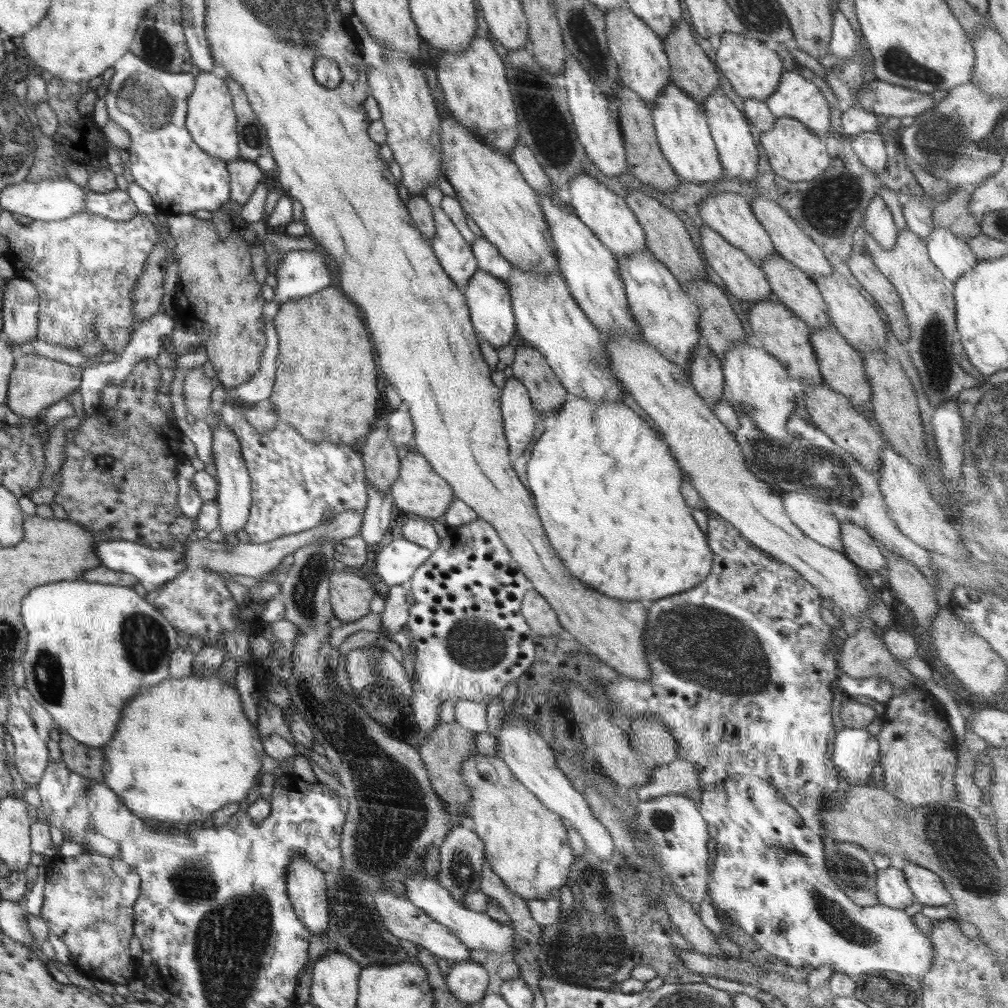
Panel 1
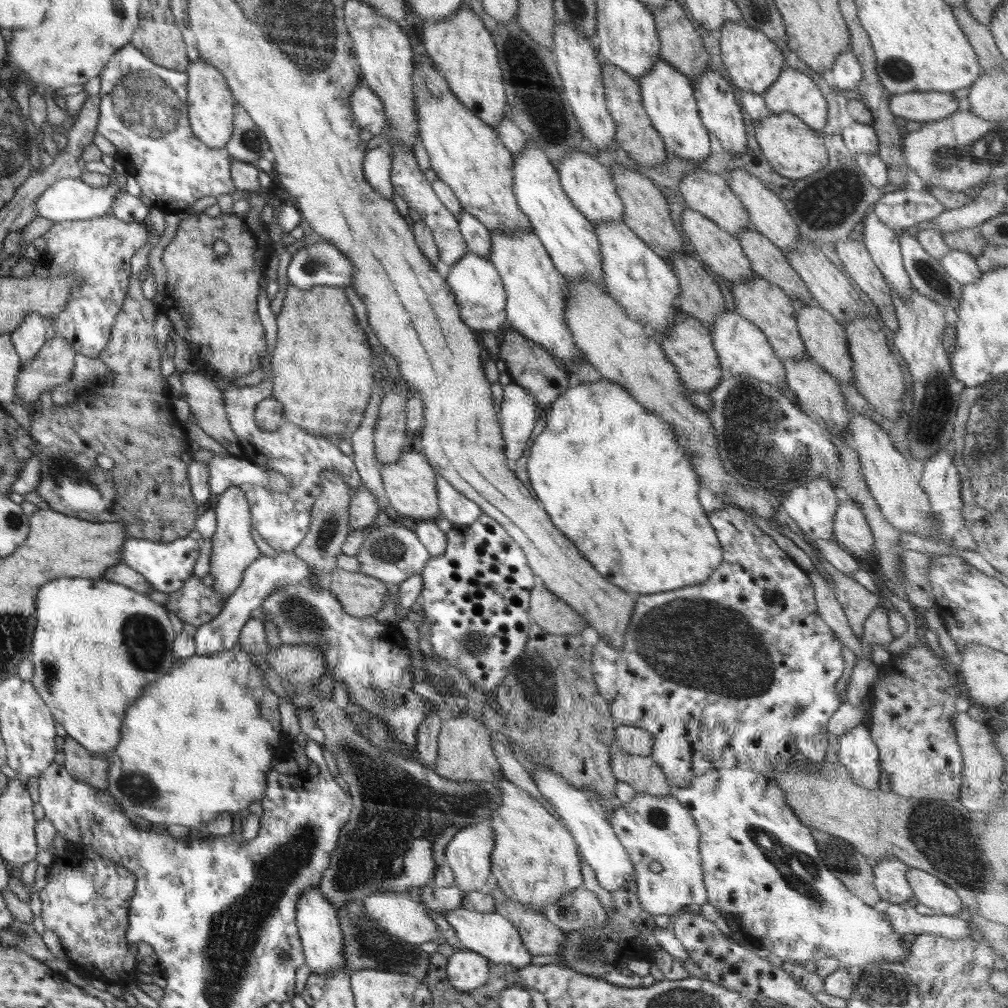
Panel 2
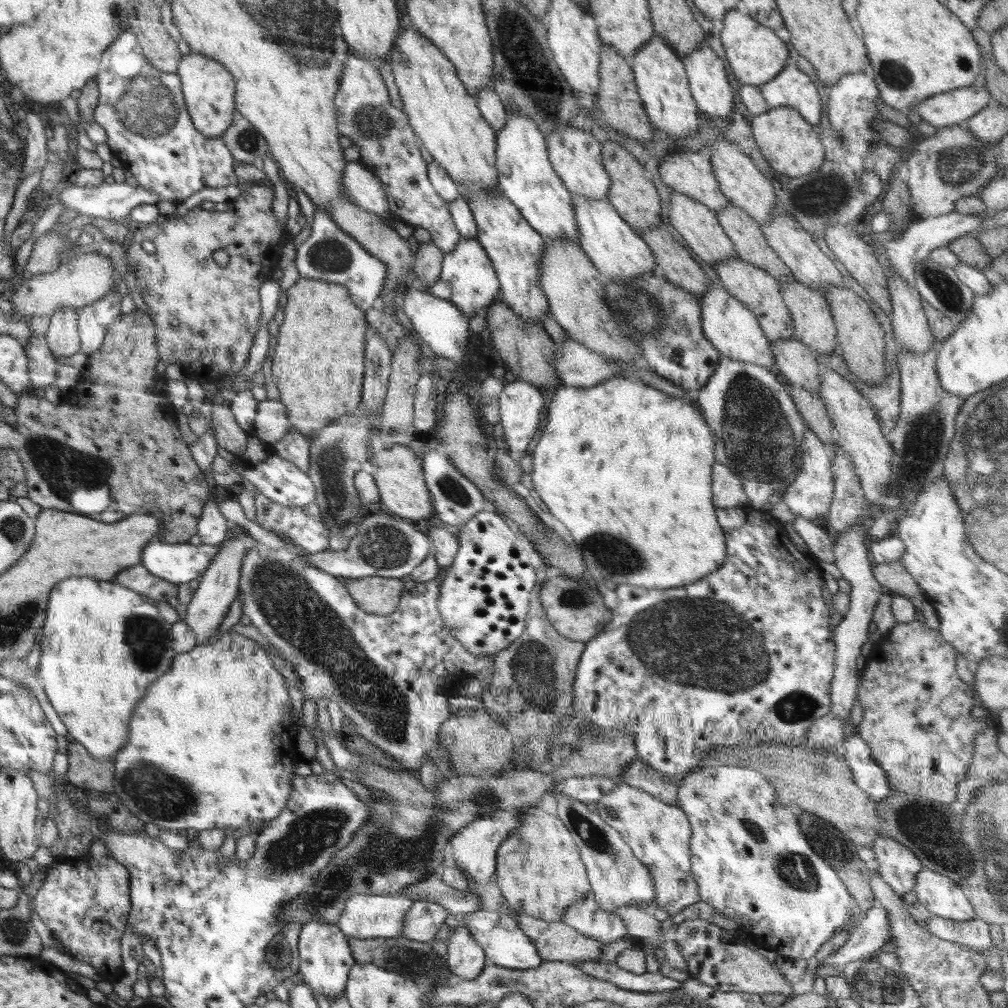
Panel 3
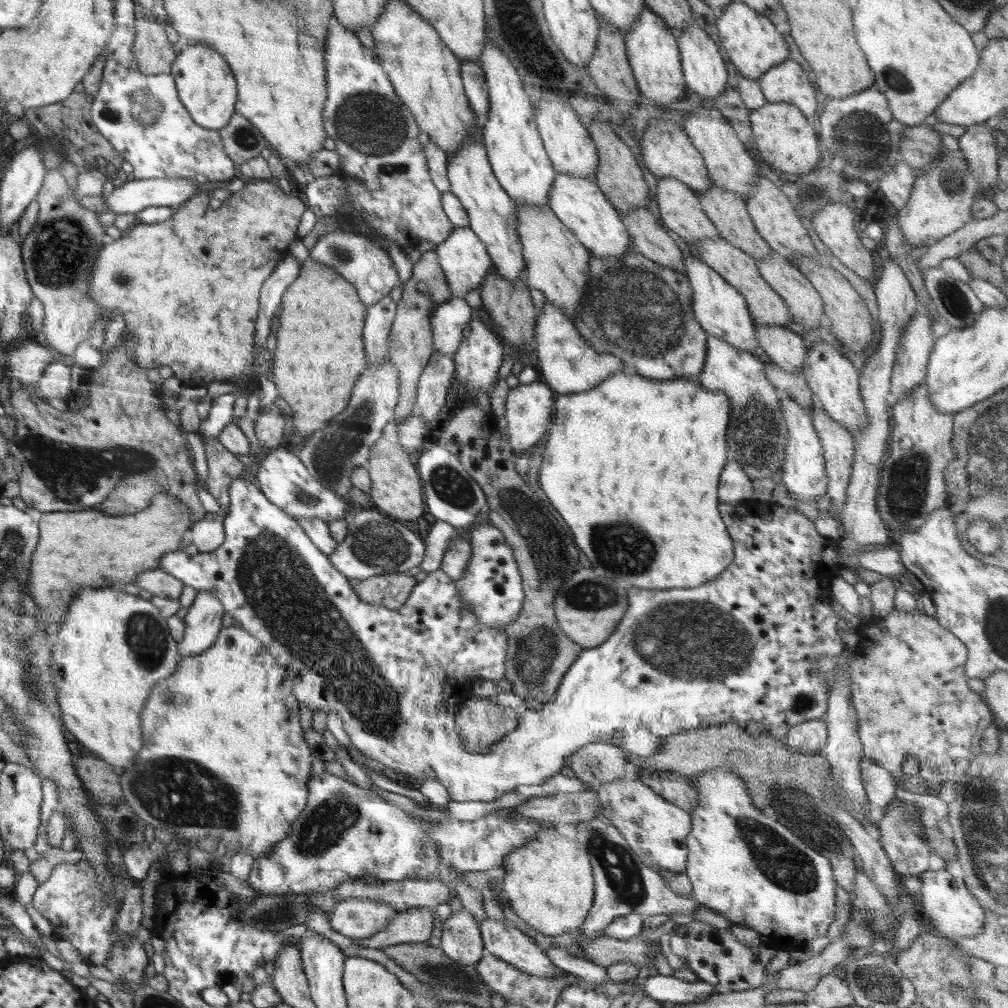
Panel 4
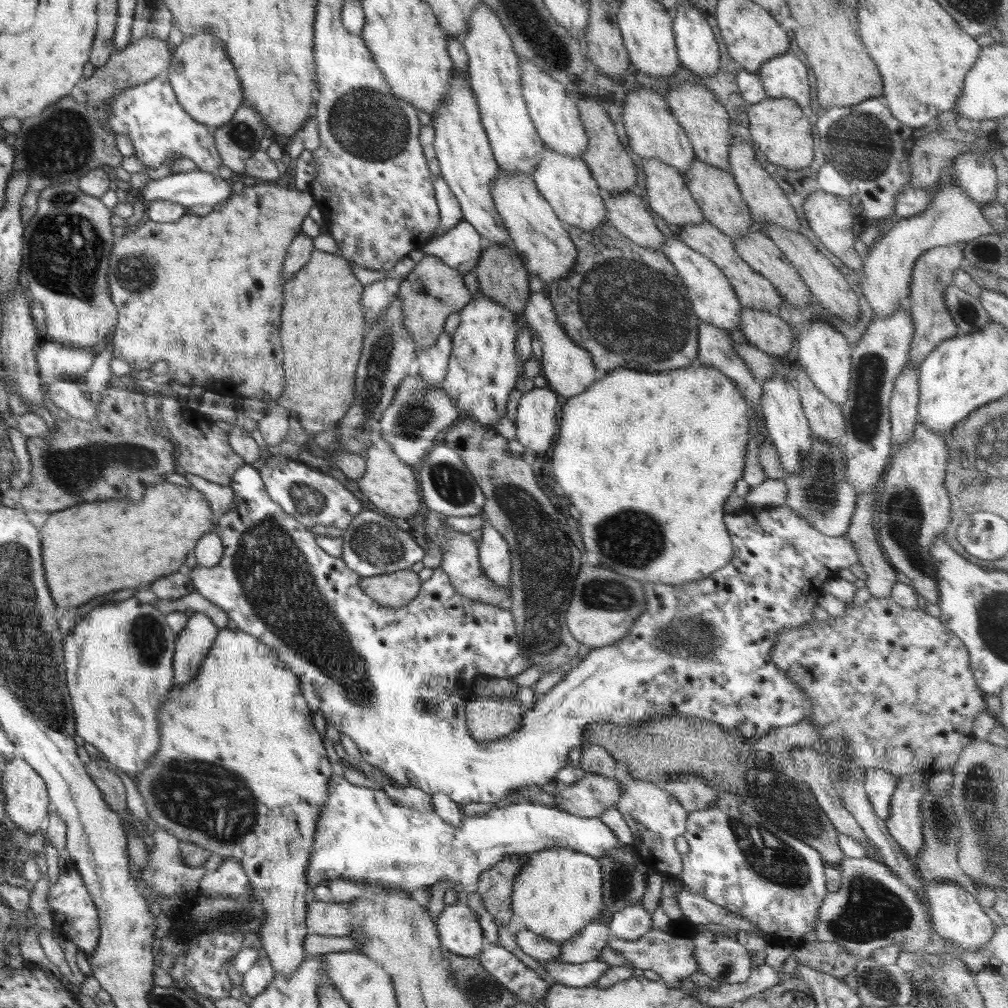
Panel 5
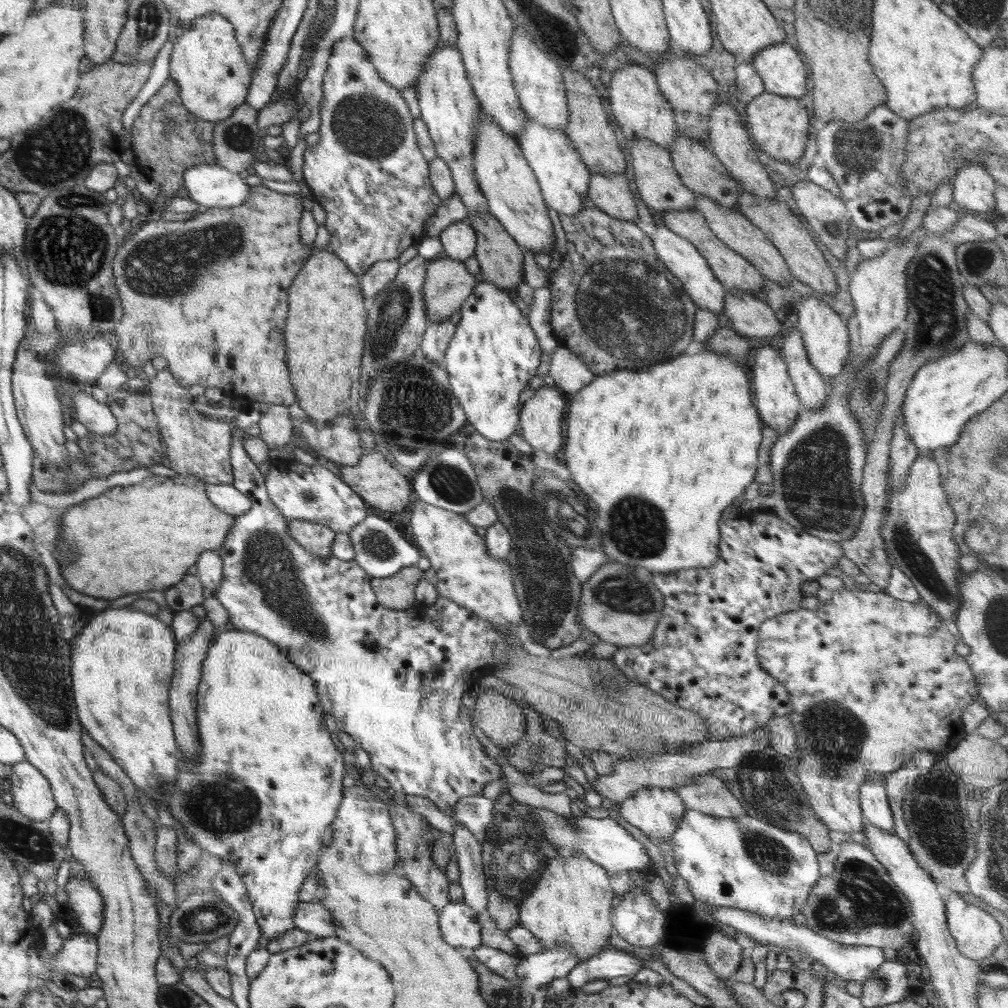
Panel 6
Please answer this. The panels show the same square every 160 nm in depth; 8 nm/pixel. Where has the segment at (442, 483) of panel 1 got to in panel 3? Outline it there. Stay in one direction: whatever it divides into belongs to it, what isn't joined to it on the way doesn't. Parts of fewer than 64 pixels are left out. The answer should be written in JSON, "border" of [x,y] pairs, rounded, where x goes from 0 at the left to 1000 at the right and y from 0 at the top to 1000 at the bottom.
{"border":[[[392,440],[389,444],[370,449],[366,457],[370,462],[368,471],[376,486],[376,496],[387,508],[409,517],[415,517],[430,510],[431,502],[419,468],[419,460],[408,443]]]}

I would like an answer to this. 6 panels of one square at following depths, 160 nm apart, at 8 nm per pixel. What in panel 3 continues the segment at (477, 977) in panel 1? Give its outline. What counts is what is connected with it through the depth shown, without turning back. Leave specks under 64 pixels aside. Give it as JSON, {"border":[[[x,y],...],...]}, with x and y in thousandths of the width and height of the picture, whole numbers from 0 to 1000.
{"border":[[[452,920],[442,935],[445,961],[462,972],[472,970],[483,956],[481,944],[466,929],[465,923]]]}

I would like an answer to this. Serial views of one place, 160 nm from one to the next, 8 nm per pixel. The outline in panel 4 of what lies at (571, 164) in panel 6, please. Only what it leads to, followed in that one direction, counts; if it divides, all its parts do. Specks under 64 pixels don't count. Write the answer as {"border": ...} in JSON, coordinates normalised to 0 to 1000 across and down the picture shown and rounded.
{"border":[[[561,171],[551,174],[550,183],[544,191],[545,205],[550,213],[568,231],[573,240],[593,256],[620,254],[629,247],[625,231],[619,225],[608,202],[593,187],[590,179],[582,175],[567,175]]]}

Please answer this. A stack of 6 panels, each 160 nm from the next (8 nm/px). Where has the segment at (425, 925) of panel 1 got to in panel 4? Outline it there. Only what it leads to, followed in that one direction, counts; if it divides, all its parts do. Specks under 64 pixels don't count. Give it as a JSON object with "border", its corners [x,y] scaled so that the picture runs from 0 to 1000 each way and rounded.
{"border":[[[366,891],[338,893],[325,907],[327,919],[339,929],[361,932],[379,925],[392,904],[383,894]]]}

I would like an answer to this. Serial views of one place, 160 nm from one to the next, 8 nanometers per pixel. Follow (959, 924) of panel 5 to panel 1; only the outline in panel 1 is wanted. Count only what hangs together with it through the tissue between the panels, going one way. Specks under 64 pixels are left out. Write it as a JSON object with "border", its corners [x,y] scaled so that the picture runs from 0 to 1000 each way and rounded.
{"border":[[[897,854],[894,864],[909,894],[921,899],[944,896],[944,891],[936,878],[936,873],[924,863],[906,855]]]}

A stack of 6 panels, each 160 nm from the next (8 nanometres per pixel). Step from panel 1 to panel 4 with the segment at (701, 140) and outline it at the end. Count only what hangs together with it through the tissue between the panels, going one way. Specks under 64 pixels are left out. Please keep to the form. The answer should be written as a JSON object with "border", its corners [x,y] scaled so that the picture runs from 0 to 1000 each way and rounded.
{"border":[[[642,7],[630,20],[628,29],[619,35],[622,57],[632,88],[637,95],[655,105],[678,98],[682,93],[671,34]]]}

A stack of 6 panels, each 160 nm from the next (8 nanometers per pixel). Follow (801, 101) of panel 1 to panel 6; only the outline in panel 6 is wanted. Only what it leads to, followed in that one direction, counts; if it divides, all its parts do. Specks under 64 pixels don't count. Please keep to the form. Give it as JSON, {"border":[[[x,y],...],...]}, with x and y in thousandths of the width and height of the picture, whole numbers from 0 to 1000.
{"border":[[[779,41],[765,44],[751,52],[745,63],[756,79],[759,91],[797,100],[801,92],[801,68],[798,65],[798,58],[794,55],[794,52],[790,52],[784,44]]]}

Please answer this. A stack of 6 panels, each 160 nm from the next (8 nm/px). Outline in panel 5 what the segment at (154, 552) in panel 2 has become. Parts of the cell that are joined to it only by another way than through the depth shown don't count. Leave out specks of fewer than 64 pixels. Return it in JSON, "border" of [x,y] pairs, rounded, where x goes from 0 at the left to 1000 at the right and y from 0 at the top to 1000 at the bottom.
{"border":[[[241,460],[240,464],[237,464],[230,471],[227,482],[233,490],[233,503],[232,506],[216,512],[215,525],[221,540],[221,552],[218,558],[212,563],[202,563],[202,562],[195,561],[188,565],[183,560],[181,564],[183,569],[187,570],[187,574],[190,576],[194,587],[224,606],[226,614],[234,619],[234,624],[239,624],[270,643],[275,652],[298,675],[300,691],[304,692],[306,702],[312,707],[319,708],[325,714],[324,716],[329,716],[331,722],[346,730],[358,745],[359,754],[383,766],[399,781],[412,780],[426,789],[439,786],[451,797],[465,803],[476,803],[485,797],[493,797],[500,793],[502,786],[514,783],[516,780],[541,779],[544,775],[550,774],[552,767],[560,762],[566,754],[566,750],[570,750],[571,746],[577,742],[579,726],[587,716],[628,721],[634,716],[644,714],[644,712],[656,712],[658,708],[670,706],[677,710],[690,710],[694,713],[703,714],[744,733],[748,730],[758,730],[770,722],[783,721],[791,716],[801,714],[805,710],[804,694],[800,694],[800,690],[791,679],[767,658],[765,643],[768,641],[770,630],[776,624],[798,622],[798,620],[809,615],[806,605],[811,600],[811,594],[817,587],[817,579],[822,574],[831,571],[833,564],[843,564],[845,561],[852,561],[848,542],[840,530],[832,533],[819,532],[780,501],[771,501],[772,516],[770,518],[756,518],[756,520],[746,510],[734,510],[732,512],[730,508],[719,509],[717,515],[727,540],[724,559],[706,567],[704,571],[700,571],[698,574],[680,579],[665,580],[641,577],[637,583],[641,589],[642,602],[640,608],[625,623],[625,629],[621,629],[612,638],[585,643],[580,648],[580,652],[570,662],[567,662],[544,688],[535,691],[531,700],[520,706],[516,723],[497,733],[474,737],[459,723],[459,708],[463,698],[460,672],[475,668],[476,671],[506,674],[526,662],[526,656],[518,649],[513,636],[512,620],[510,620],[505,602],[470,597],[470,595],[464,595],[454,590],[450,587],[443,569],[437,563],[430,564],[431,569],[427,575],[418,577],[416,589],[407,598],[399,600],[397,603],[379,601],[359,586],[357,581],[359,571],[345,564],[336,552],[327,552],[319,547],[307,523],[296,518],[291,512],[284,510],[280,503],[267,493],[256,465],[250,460]]]}

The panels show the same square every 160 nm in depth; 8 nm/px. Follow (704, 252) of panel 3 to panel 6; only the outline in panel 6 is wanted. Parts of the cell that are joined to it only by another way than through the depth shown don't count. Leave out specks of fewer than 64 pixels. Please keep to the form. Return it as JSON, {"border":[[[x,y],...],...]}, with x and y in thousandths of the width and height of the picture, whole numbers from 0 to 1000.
{"border":[[[641,138],[623,143],[630,171],[630,182],[637,198],[644,207],[651,209],[687,209],[689,208],[690,192],[675,179],[669,167],[663,149]]]}

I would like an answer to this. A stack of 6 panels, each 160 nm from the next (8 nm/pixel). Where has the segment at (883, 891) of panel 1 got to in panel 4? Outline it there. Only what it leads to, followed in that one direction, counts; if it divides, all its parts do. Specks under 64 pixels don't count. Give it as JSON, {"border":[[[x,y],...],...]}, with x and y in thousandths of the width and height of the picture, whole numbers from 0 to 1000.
{"border":[[[890,791],[883,796],[880,801],[878,811],[869,817],[872,822],[874,840],[886,857],[886,863],[889,864],[894,873],[899,872],[900,869],[911,868],[921,863],[921,852],[923,849],[923,840],[921,834],[915,827],[915,806],[912,806],[909,798],[906,798],[906,804],[901,805],[899,799],[895,797]]]}

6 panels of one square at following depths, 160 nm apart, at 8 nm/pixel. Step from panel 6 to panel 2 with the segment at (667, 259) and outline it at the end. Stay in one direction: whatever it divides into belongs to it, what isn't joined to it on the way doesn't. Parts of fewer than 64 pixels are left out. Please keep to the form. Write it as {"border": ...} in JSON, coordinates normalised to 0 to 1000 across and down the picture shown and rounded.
{"border":[[[719,305],[719,309],[710,314],[704,329],[708,347],[718,368],[721,367],[726,373],[743,373],[771,385],[779,385],[779,363],[768,352],[760,332],[748,320],[736,315],[730,308]]]}

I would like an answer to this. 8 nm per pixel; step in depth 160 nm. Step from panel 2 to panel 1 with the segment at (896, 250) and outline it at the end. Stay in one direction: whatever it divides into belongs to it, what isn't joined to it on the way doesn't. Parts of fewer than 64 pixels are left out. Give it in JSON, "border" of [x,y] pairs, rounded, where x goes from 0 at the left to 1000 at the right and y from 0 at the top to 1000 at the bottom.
{"border":[[[873,193],[863,197],[857,210],[855,226],[866,234],[871,243],[879,248],[886,247],[891,228],[878,198]]]}

